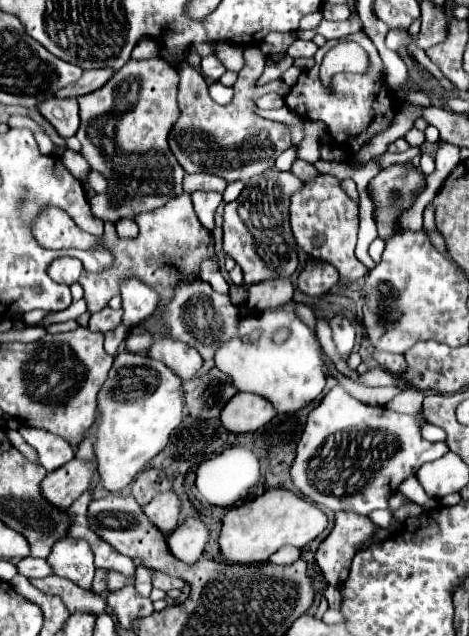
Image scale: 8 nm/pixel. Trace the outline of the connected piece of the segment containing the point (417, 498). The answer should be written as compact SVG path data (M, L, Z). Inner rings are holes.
M417 477L407 479L399 491L401 491L407 499L411 499L413 503L417 503L417 505L421 505L421 507L425 507L427 511L431 511L431 509L435 509L435 507L437 507L437 501L435 501L435 499L431 499L431 497L427 497L427 493L425 493L425 491L423 491L423 487L419 485Z

